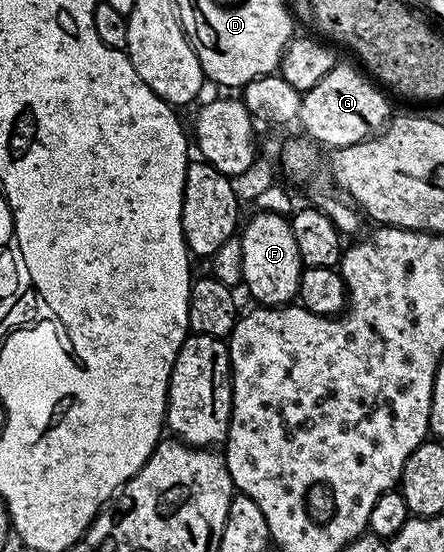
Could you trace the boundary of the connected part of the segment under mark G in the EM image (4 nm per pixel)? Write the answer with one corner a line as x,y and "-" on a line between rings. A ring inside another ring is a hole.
338,62
332,67
330,74
326,74
326,78
318,82
318,86
303,93
299,127
308,131
305,132
307,139
325,149
328,147
328,150
335,150
370,140
389,123
389,97
359,67
356,68

